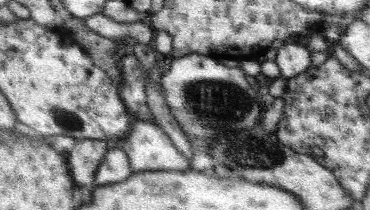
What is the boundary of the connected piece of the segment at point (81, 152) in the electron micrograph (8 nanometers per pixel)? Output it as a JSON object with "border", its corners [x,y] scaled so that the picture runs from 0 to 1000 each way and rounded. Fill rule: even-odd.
{"border":[[[232,662],[205,681],[184,729],[189,781],[203,814],[205,871],[251,881],[262,814],[295,729],[295,681],[276,662]]]}

